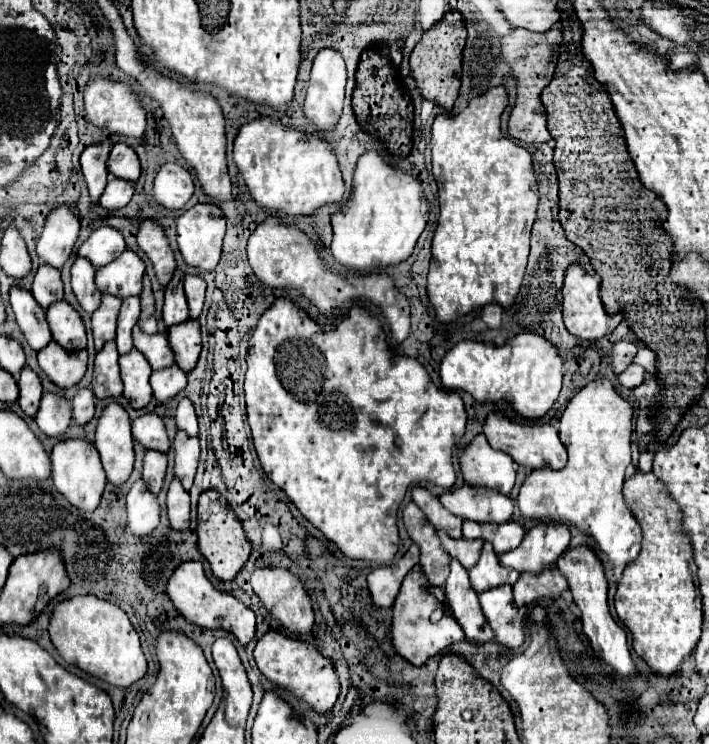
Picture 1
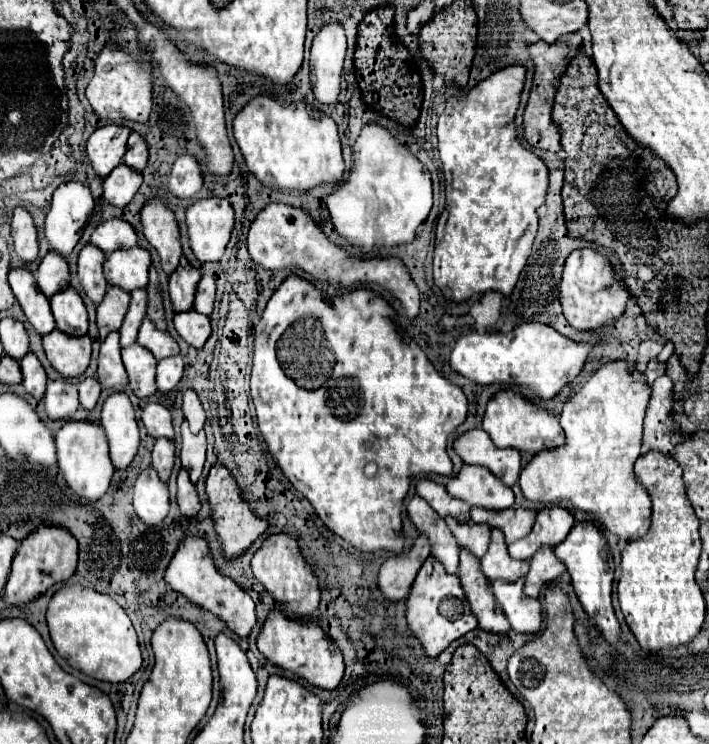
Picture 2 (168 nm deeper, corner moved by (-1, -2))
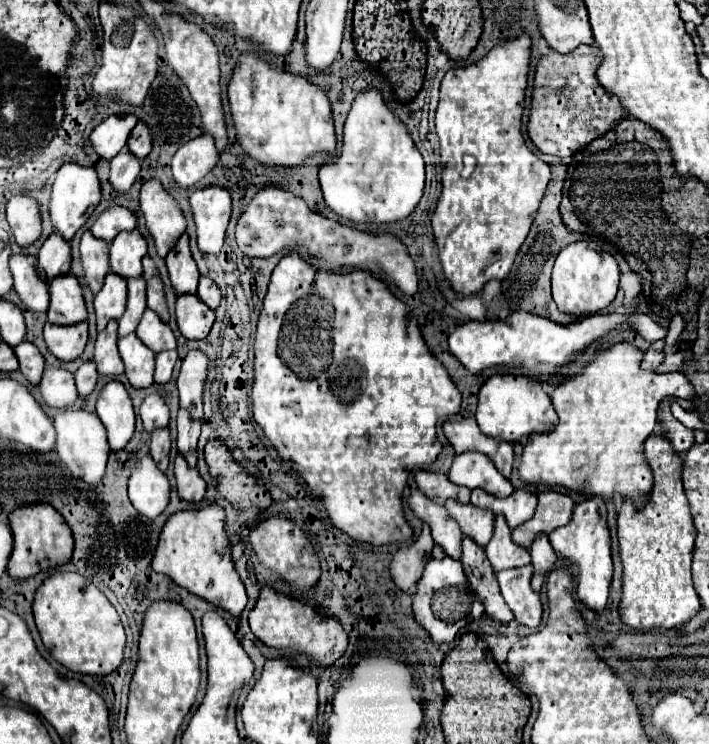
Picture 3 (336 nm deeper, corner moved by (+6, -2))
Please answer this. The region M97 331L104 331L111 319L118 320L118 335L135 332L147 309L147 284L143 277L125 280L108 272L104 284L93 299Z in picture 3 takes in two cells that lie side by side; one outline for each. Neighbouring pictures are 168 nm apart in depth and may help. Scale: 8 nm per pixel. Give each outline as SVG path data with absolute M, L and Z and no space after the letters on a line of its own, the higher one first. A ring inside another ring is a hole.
M108 272L104 284L93 299L97 331L104 331L111 319L122 318L127 307L127 280L117 276L114 272Z
M143 277L127 280L127 307L118 320L118 335L126 337L135 332L147 309L147 284Z

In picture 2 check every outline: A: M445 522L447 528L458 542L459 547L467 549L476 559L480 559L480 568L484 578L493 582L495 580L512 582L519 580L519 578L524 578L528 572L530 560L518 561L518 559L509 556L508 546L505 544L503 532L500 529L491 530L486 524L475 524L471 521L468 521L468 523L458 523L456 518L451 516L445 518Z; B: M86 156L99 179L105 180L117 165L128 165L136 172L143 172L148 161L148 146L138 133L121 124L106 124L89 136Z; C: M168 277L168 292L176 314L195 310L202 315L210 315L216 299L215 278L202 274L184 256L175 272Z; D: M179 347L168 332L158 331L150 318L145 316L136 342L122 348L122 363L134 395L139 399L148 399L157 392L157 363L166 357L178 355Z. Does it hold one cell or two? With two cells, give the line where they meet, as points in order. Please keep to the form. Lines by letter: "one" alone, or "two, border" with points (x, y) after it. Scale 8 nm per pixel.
A: two, border (492, 530), (488, 546), (480, 560)
B: two, border (131, 131), (127, 137), (125, 151), (121, 157), (122, 161)
C: two, border (202, 274), (194, 292), (193, 309)
D: two, border (135, 342), (144, 346), (157, 362)

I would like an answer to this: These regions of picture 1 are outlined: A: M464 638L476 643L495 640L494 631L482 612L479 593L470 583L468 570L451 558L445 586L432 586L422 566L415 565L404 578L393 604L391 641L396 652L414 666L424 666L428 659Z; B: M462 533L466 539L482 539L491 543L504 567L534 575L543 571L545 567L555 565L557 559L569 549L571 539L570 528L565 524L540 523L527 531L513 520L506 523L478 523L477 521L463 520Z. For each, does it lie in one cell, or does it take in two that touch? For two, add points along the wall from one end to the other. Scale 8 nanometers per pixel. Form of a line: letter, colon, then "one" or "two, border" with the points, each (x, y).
A: two, border (444, 586), (448, 609), (459, 624), (465, 637)
B: two, border (527, 531), (523, 539), (514, 548), (499, 555)

